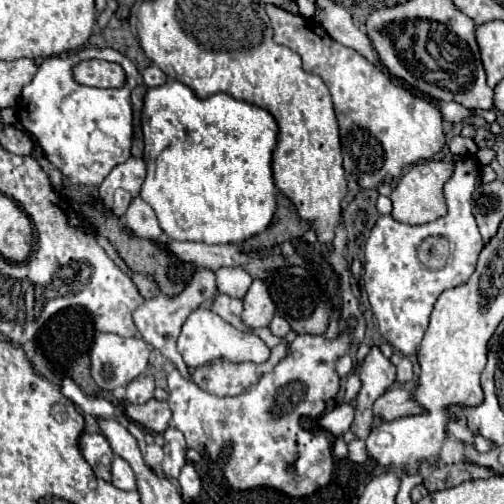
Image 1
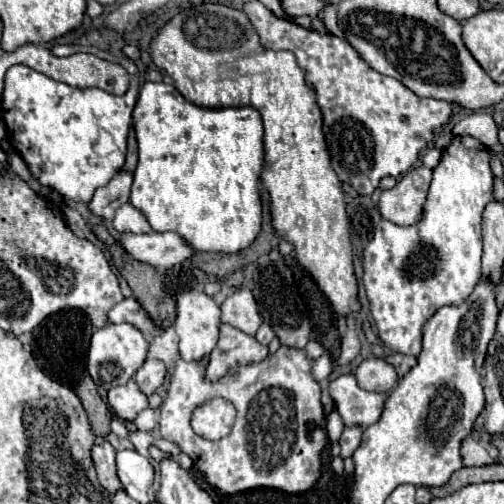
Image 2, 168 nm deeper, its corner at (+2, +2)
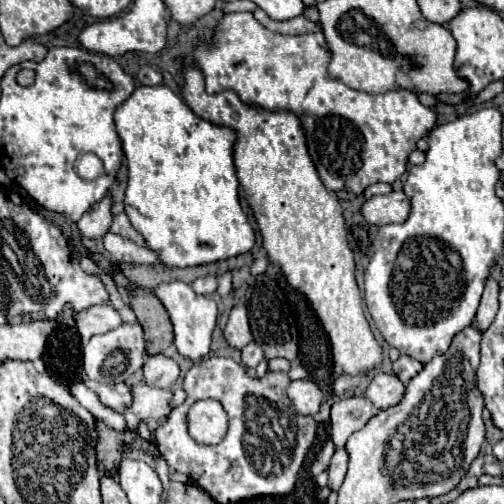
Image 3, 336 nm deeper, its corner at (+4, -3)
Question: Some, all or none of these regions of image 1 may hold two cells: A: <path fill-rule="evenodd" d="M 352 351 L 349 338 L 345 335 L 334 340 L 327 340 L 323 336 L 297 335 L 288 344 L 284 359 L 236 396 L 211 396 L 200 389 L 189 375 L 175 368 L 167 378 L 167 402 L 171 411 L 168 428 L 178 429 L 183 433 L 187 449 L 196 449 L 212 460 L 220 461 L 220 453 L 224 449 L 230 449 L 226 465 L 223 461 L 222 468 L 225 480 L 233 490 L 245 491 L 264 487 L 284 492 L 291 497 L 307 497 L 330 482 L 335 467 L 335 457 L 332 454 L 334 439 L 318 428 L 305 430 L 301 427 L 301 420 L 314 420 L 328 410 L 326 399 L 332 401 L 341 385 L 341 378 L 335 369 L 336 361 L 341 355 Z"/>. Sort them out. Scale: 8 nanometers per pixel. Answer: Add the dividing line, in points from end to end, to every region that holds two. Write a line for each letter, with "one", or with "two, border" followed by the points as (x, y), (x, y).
A: one

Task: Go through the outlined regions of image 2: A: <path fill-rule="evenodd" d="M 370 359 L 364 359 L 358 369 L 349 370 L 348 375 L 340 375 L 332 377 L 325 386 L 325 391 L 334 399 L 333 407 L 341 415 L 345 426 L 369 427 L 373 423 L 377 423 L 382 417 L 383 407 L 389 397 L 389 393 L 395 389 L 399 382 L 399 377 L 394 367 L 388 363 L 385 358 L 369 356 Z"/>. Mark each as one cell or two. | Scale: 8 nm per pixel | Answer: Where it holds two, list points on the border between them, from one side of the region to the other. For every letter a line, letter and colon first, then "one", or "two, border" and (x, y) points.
A: two, border (352, 371), (356, 383), (361, 388), (388, 394)

